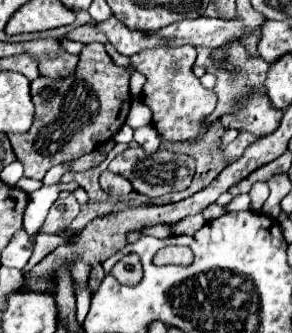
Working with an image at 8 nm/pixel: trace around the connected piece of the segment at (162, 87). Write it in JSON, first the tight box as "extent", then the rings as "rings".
{"extent":[130,46,218,142],"rings":[[[158,46],[142,50],[130,58],[130,66],[146,76],[142,88],[142,102],[152,110],[152,126],[166,142],[194,142],[200,134],[202,122],[206,122],[206,118],[216,108],[218,96],[212,90],[206,90],[194,76],[194,60],[194,46]]]}

